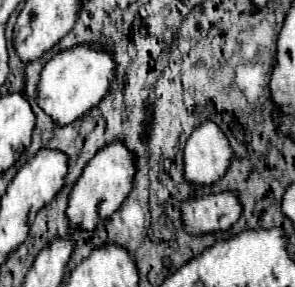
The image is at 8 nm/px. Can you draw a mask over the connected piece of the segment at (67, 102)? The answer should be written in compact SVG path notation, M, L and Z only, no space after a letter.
M80 45L52 57L40 75L38 81L38 107L52 119L54 125L70 125L78 117L86 115L98 101L108 93L110 81L114 75L114 61L110 53L102 53L92 45Z

